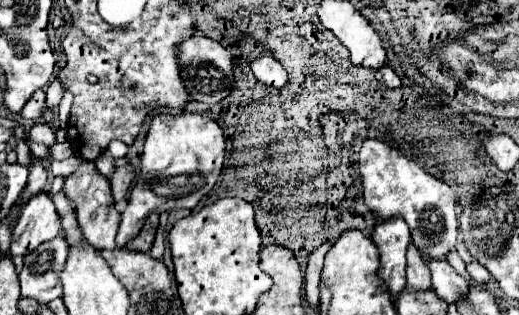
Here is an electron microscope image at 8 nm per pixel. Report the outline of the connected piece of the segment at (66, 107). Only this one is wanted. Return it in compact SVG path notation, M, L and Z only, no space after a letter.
M66 90L63 94L62 100L59 104L58 117L59 127L66 128L68 126L70 110L73 103L73 95L69 90Z

